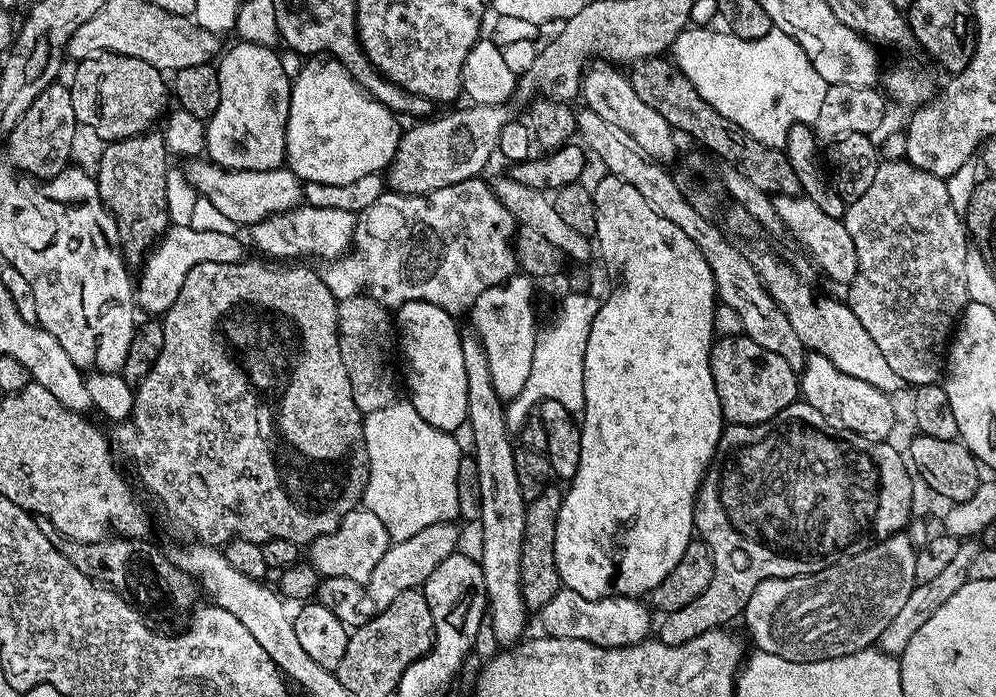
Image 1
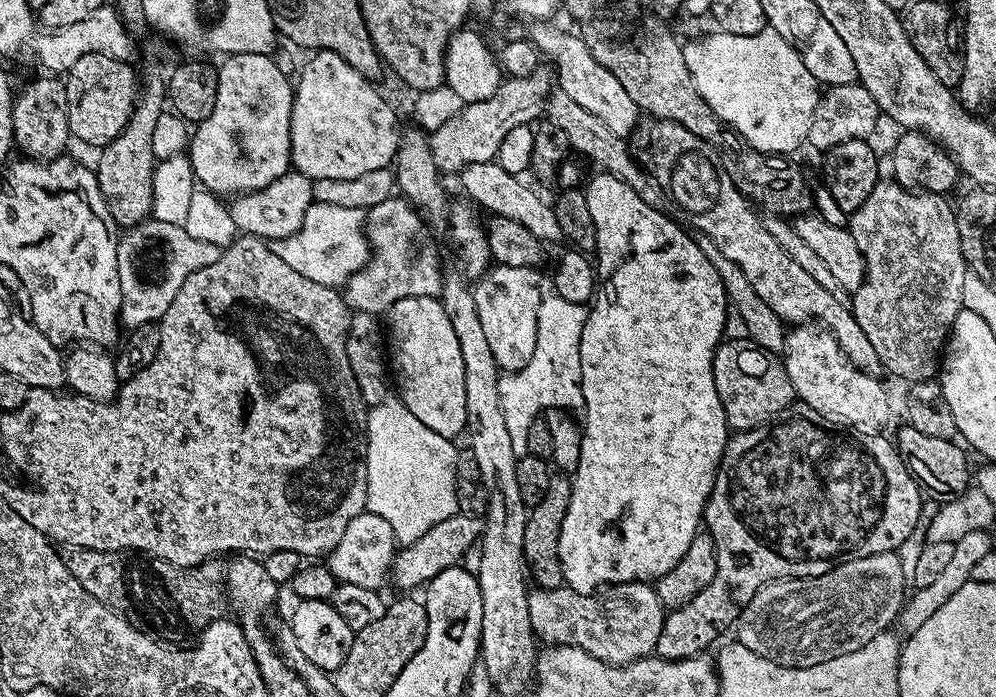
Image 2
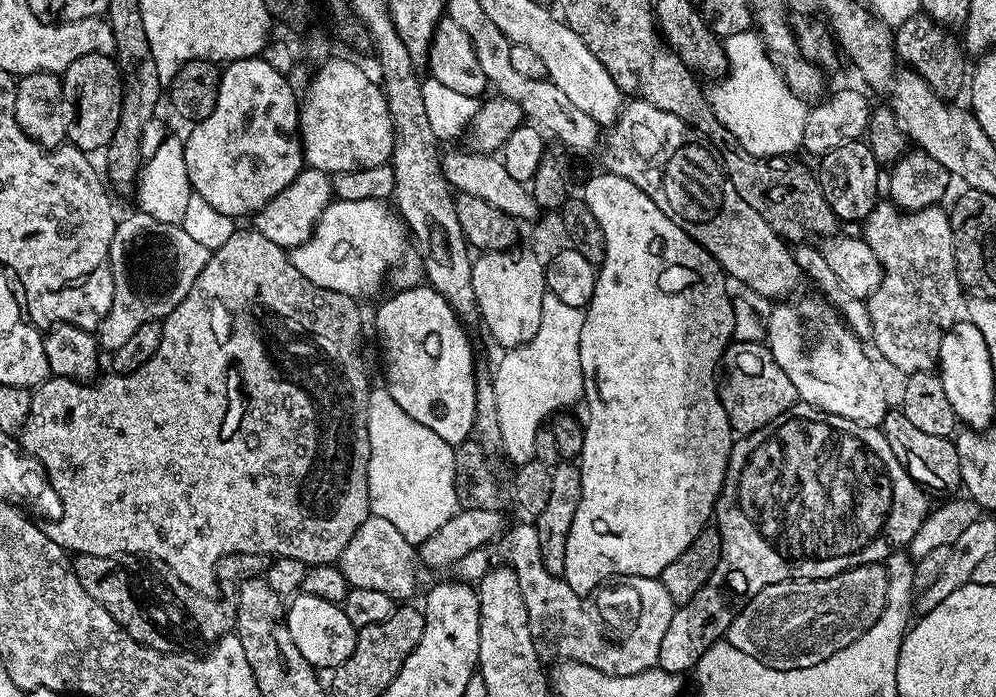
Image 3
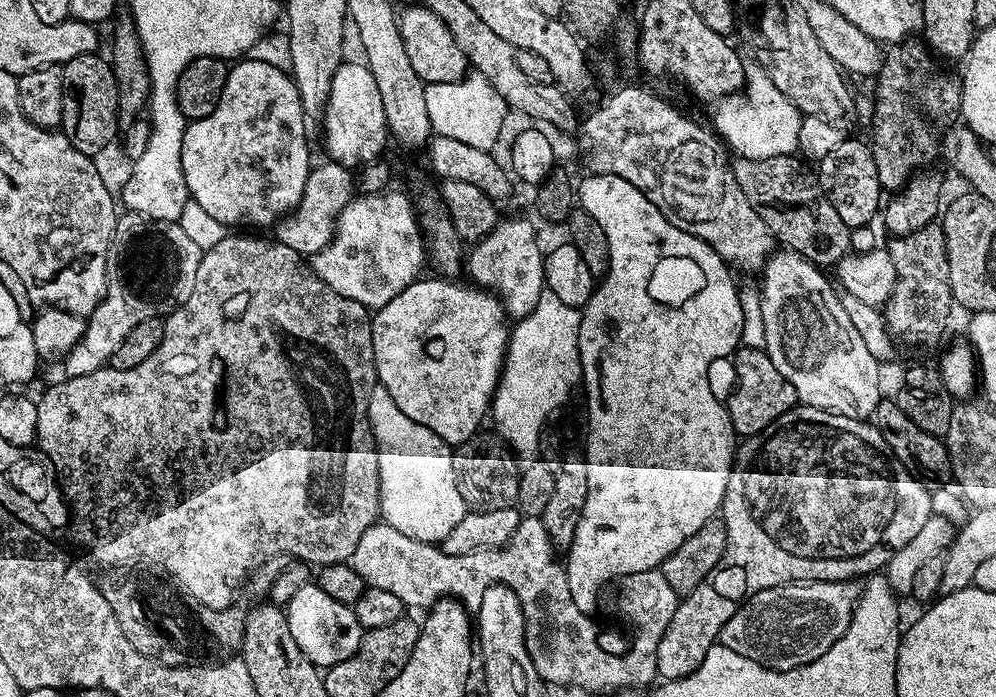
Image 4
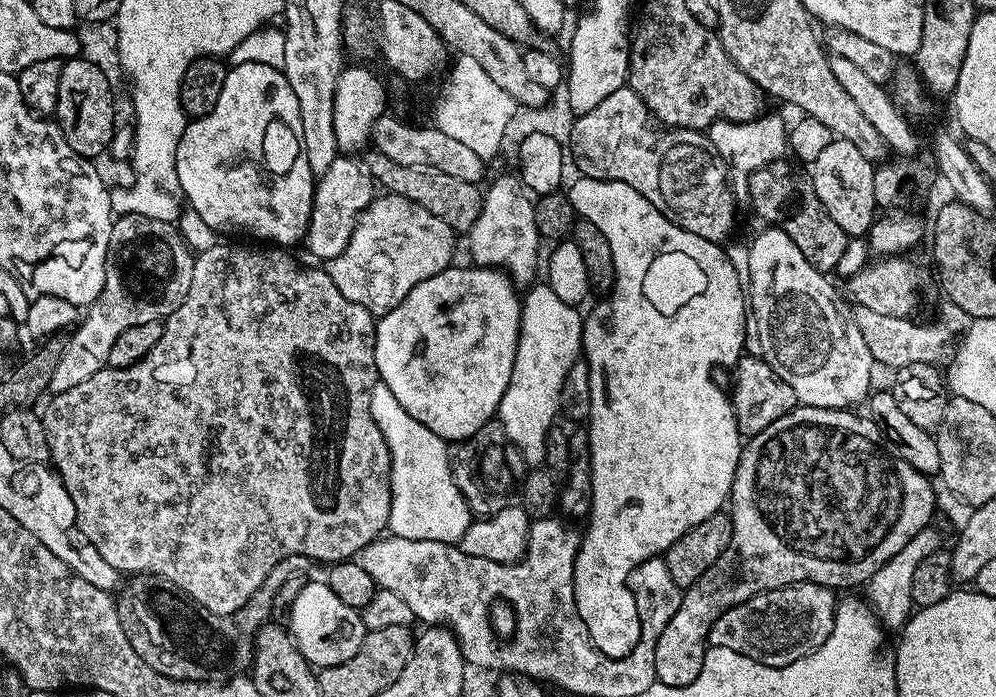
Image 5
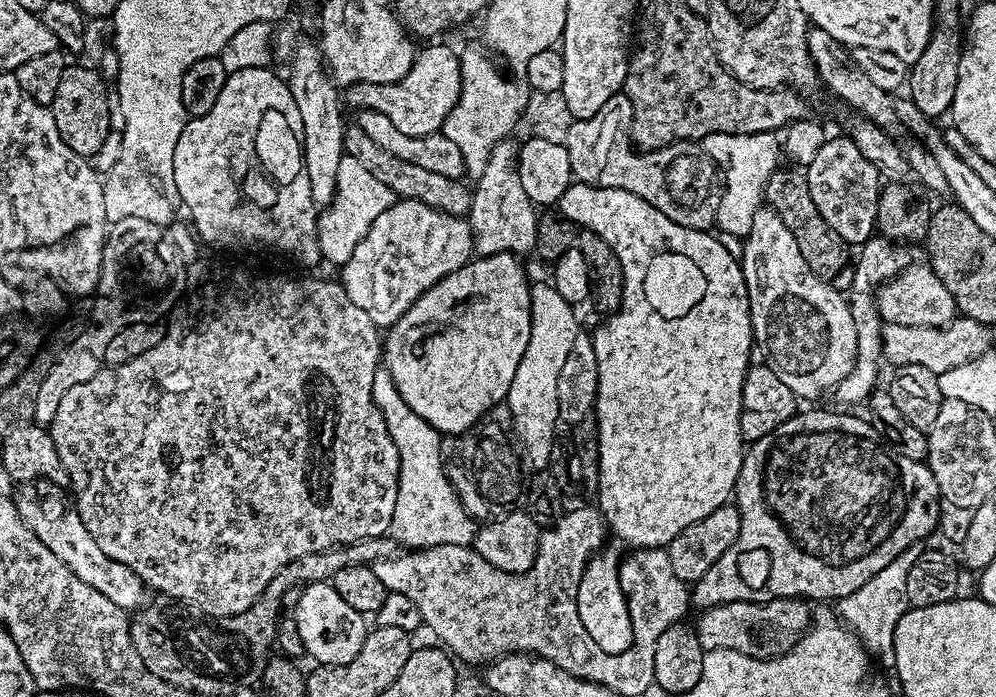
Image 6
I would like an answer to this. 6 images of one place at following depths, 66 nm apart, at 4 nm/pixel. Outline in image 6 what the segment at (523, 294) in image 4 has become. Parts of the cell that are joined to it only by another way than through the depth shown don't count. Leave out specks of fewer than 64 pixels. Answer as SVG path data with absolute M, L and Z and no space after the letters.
M509 138L498 142L490 152L490 162L486 162L486 174L482 174L475 181L476 186L471 189L472 206L467 212L467 219L472 225L474 248L481 256L494 254L525 254L531 253L536 247L536 222L538 219L537 205L526 196L519 177L519 152L521 141Z

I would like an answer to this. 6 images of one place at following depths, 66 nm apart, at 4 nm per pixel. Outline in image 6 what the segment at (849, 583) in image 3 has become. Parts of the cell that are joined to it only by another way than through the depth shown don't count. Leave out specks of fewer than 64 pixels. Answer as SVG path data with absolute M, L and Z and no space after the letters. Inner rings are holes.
M800 598L786 600L767 600L765 604L756 604L753 600L739 600L729 604L719 604L707 609L700 620L698 635L705 652L714 650L738 650L759 660L775 660L784 656L808 631L809 605ZM805 604L805 605L804 605Z

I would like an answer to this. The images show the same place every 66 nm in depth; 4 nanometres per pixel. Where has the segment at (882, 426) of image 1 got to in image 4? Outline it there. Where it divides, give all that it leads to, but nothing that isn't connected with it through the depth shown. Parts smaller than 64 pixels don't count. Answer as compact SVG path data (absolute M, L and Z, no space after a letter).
M776 250L769 255L762 269L764 285L761 283L758 288L762 323L766 326L764 351L770 362L778 366L778 374L794 386L801 405L868 420L882 398L882 364L866 350L858 330L854 330L846 310L842 310L840 292L833 281L820 272L823 271L817 265L797 252Z

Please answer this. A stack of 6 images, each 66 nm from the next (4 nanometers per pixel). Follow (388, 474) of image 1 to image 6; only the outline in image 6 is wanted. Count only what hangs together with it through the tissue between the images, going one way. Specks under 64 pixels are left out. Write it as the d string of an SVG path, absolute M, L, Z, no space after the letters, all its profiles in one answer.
M380 366L374 374L373 386L374 402L378 410L382 410L382 418L386 418L386 426L390 430L390 438L394 438L394 446L398 446L400 455L400 481L398 482L398 502L394 502L394 518L390 535L393 540L399 542L408 550L423 550L434 546L468 546L476 539L477 521L468 517L462 501L456 497L457 489L450 479L445 467L442 455L442 436L435 428L430 427L406 402L402 402L402 394L398 392L398 386L394 386L394 378L388 373L388 369Z

